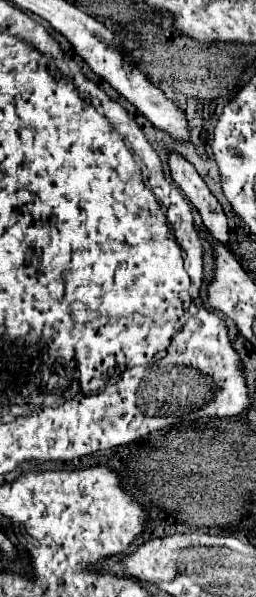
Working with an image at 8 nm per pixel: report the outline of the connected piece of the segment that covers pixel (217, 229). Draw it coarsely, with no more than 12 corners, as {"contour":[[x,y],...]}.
{"contour":[[169,154],[173,182],[199,210],[211,236],[229,248],[221,204],[195,168]]}

